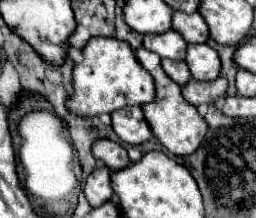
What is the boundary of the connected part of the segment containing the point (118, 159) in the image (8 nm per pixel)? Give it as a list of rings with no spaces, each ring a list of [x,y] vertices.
[[[97,139],[93,143],[93,155],[97,159],[101,159],[109,169],[117,171],[117,169],[123,169],[129,165],[129,157],[127,157],[127,151],[115,143],[115,141],[109,141],[109,139]]]

